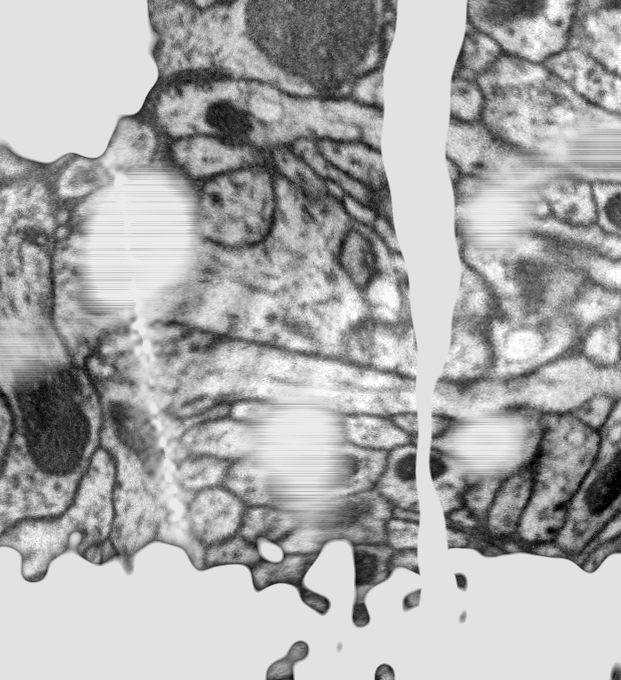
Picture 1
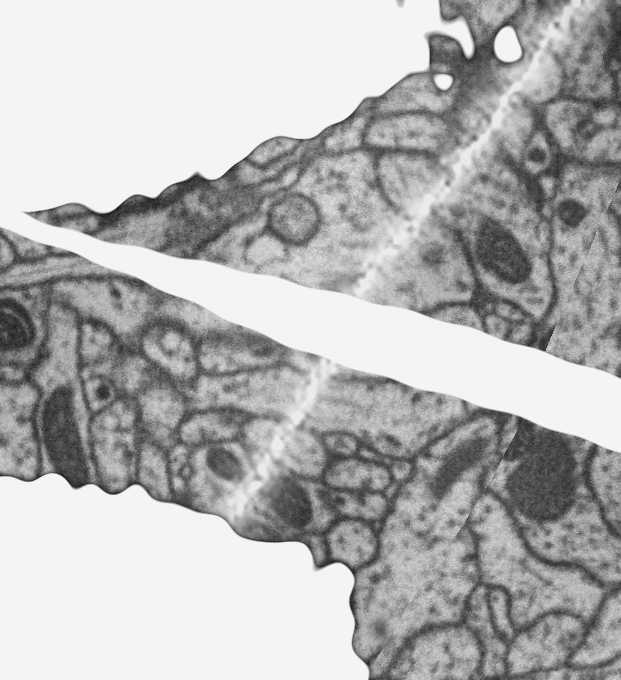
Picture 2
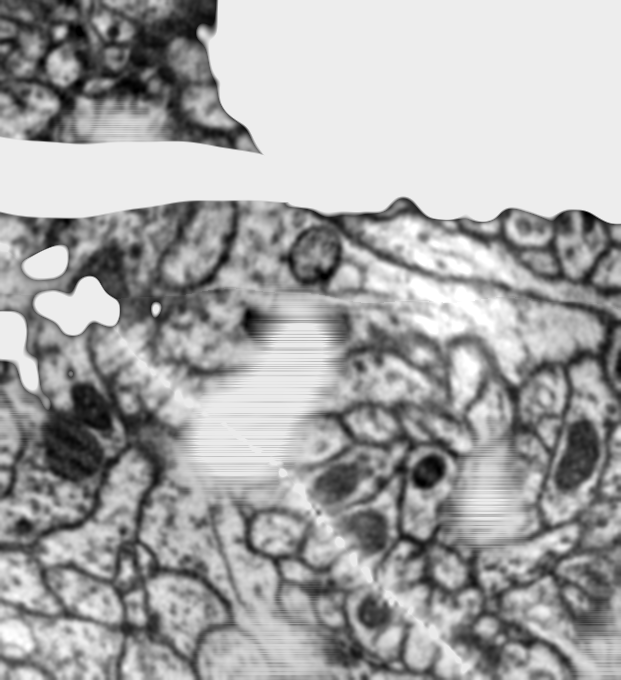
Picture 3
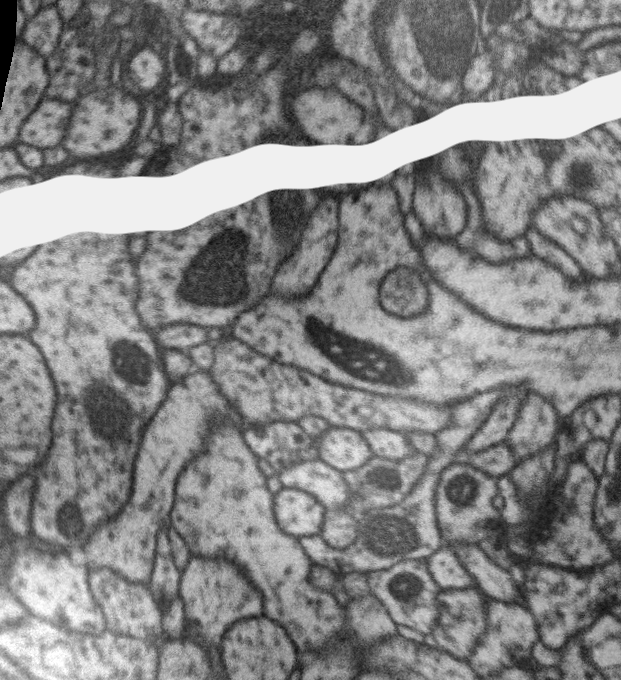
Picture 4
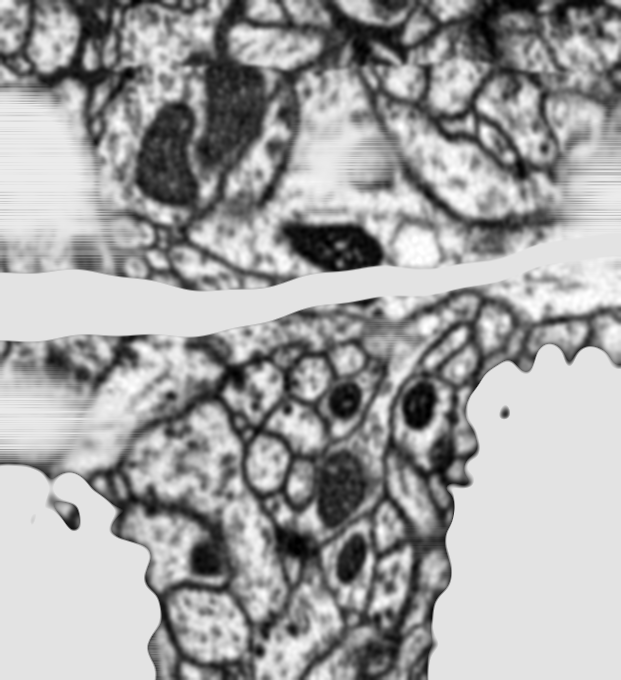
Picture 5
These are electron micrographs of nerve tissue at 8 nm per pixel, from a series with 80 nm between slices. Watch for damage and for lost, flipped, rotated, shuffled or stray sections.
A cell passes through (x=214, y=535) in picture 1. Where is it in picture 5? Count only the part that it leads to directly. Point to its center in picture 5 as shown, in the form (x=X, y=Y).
(x=266, y=463)

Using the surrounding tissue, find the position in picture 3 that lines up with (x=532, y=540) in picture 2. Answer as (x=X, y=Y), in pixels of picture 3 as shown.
(x=88, y=501)

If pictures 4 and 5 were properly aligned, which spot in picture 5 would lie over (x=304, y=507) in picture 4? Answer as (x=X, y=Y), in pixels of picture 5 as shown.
(x=275, y=459)

